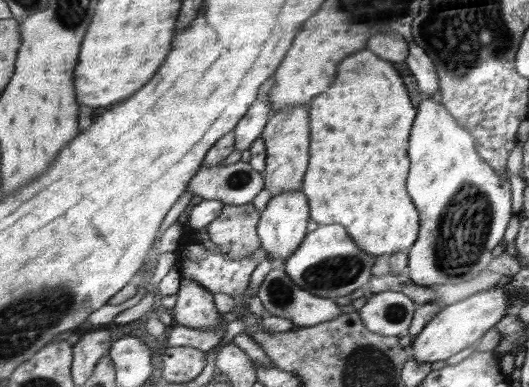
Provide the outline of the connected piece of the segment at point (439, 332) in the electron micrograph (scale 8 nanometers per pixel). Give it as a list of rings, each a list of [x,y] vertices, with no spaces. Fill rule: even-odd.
[[[492,286],[441,309],[423,331],[414,336],[414,341],[409,346],[413,351],[413,359],[431,364],[434,361],[447,360],[466,349],[466,346],[478,344],[482,336],[507,315],[509,303],[505,286]]]

